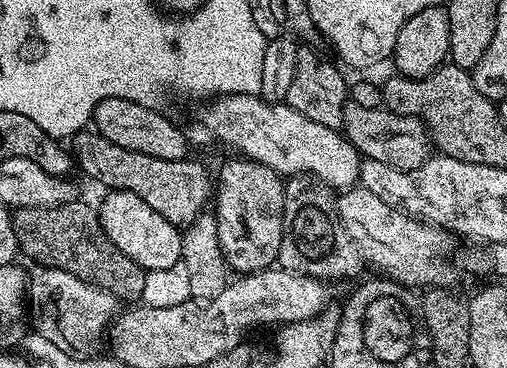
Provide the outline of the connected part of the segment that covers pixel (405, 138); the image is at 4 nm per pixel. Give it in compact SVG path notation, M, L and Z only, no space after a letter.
M348 101L343 106L341 130L363 159L385 161L385 165L393 165L402 171L417 169L433 155L433 144L423 122L412 115L398 115L388 111L386 106L365 109L362 105Z

